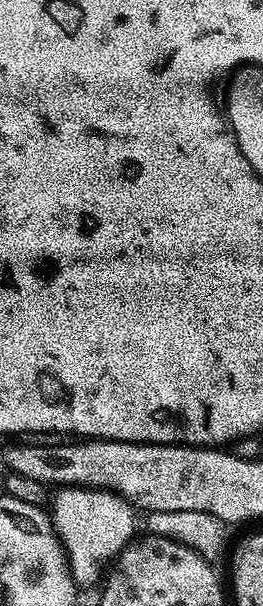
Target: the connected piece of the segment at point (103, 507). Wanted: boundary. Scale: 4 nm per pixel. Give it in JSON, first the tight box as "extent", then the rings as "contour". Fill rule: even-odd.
{"extent":[48,486,136,590],"contour":[[[62,486],[55,492],[58,493],[54,496],[54,505],[48,508],[50,522],[59,543],[62,544],[66,565],[70,568],[75,585],[85,590],[94,583],[97,585],[103,579],[111,561],[135,539],[136,509],[122,496],[101,488]],[[106,563],[108,563],[107,568]]]}

